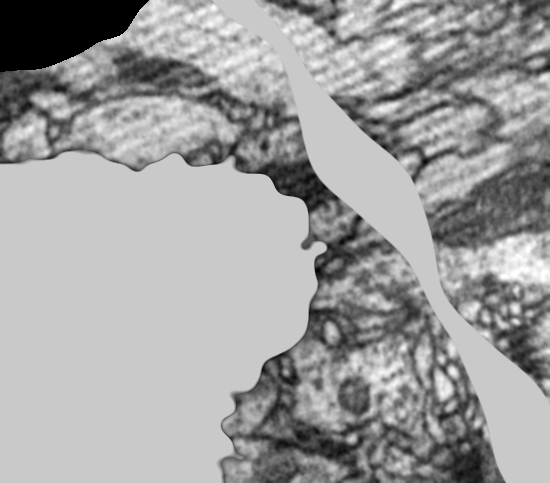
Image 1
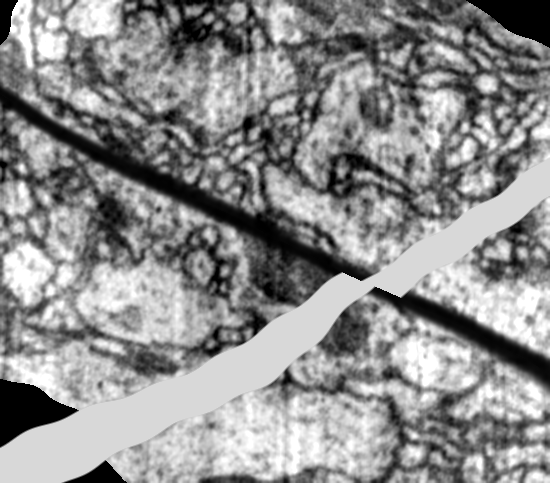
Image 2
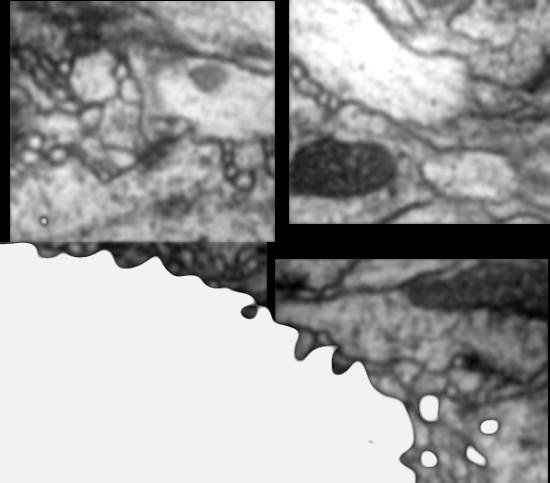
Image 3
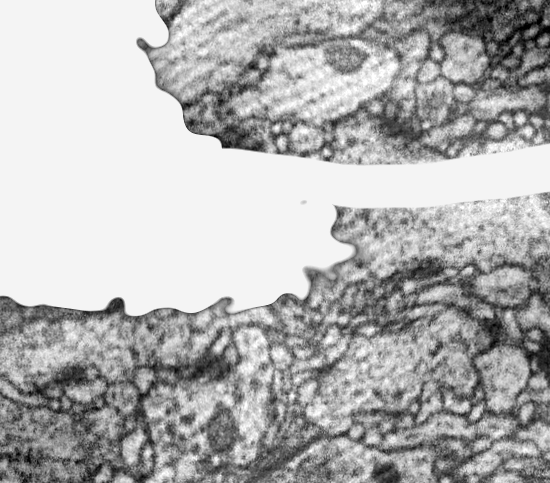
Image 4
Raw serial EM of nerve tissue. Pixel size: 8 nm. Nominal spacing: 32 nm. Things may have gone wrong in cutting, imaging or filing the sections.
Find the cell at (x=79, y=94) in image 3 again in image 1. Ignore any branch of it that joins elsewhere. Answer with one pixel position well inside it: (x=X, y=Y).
(x=27, y=142)

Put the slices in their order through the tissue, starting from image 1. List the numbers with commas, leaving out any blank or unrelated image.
1, 2, 3, 4

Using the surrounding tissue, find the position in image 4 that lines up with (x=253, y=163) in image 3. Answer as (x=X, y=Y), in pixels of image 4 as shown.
(x=304, y=142)

